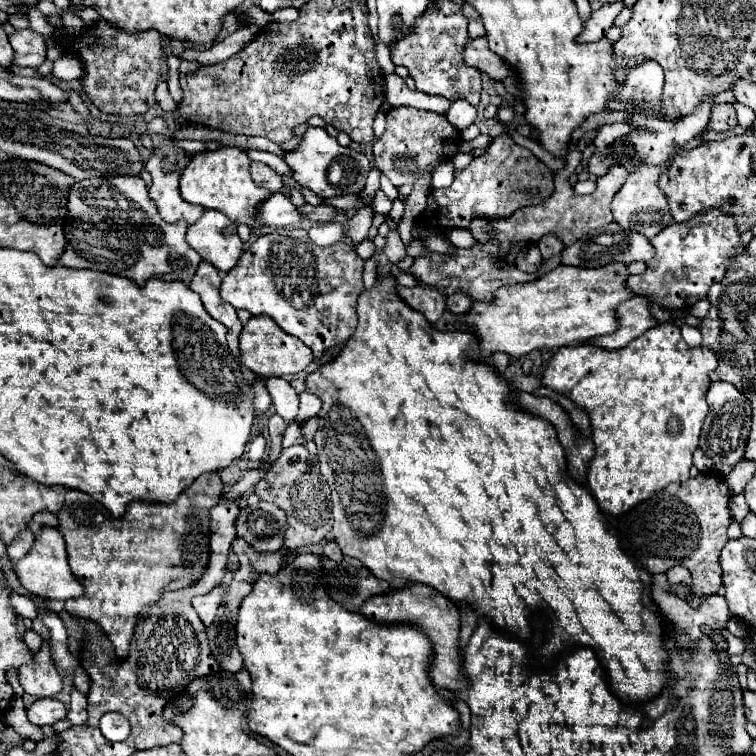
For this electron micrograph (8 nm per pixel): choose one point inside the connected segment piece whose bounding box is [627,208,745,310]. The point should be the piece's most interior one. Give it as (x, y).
(689, 258)

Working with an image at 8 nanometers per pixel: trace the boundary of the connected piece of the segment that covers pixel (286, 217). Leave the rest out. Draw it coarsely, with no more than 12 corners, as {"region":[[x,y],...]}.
{"region":[[269,196],[255,218],[273,228],[295,226],[301,214],[287,196]]}

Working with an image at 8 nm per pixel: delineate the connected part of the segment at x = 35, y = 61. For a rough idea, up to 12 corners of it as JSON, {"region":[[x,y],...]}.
{"region":[[33,30],[9,36],[13,66],[39,66],[45,38]]}

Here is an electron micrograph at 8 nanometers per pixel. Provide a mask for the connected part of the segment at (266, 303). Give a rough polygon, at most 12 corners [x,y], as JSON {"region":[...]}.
{"region":[[267,234],[219,292],[315,358],[357,328],[363,264],[345,242]]}

